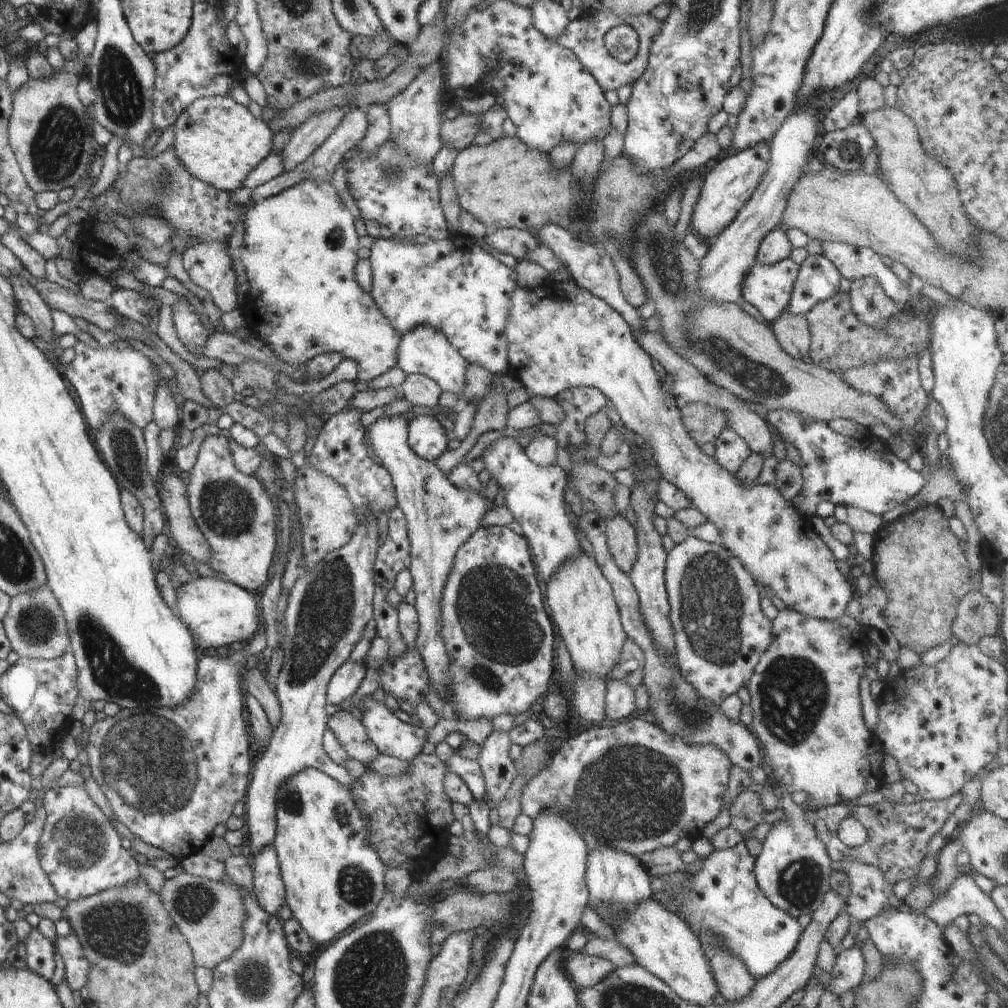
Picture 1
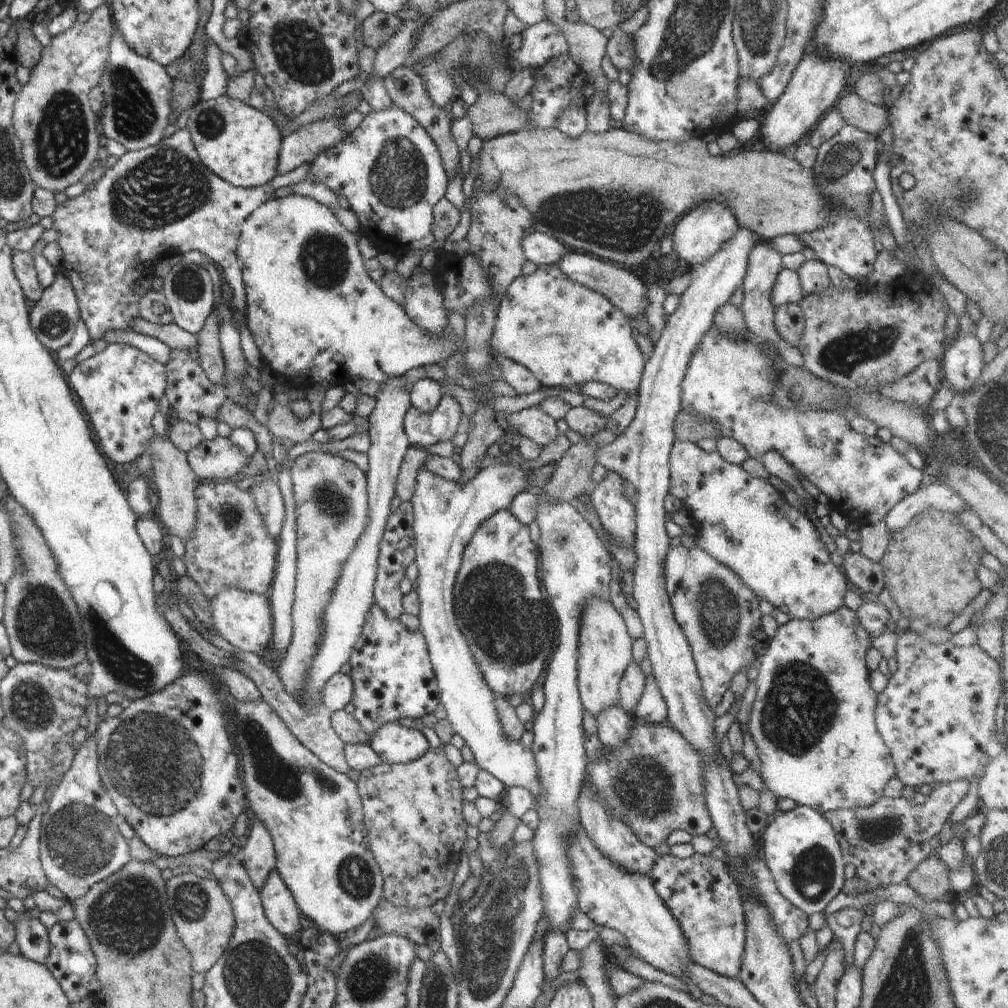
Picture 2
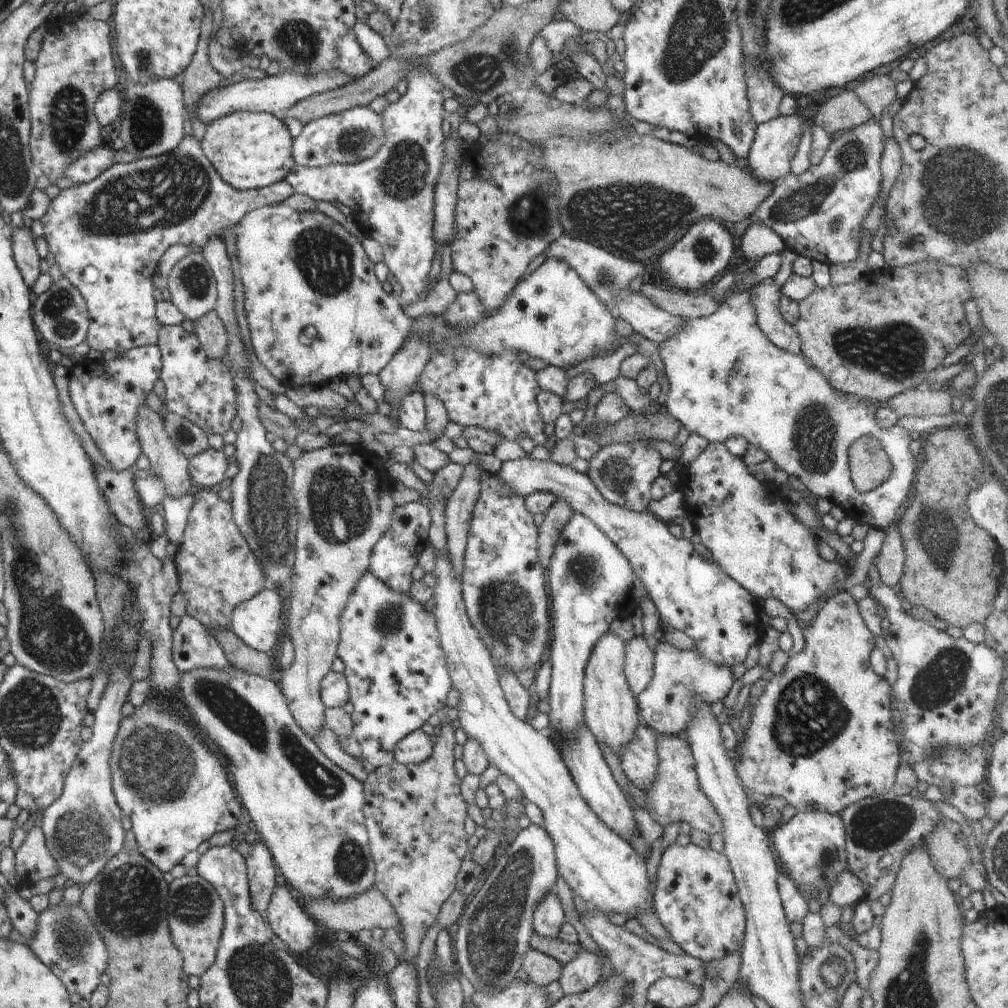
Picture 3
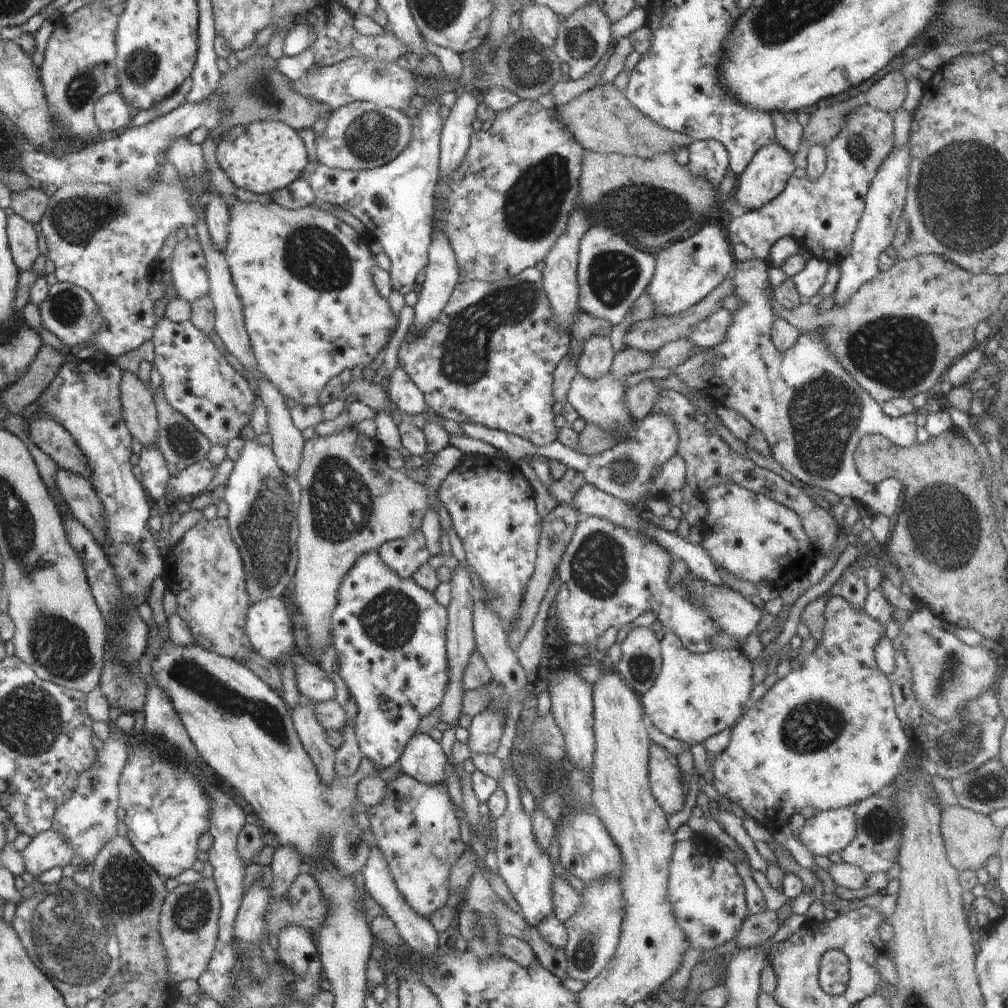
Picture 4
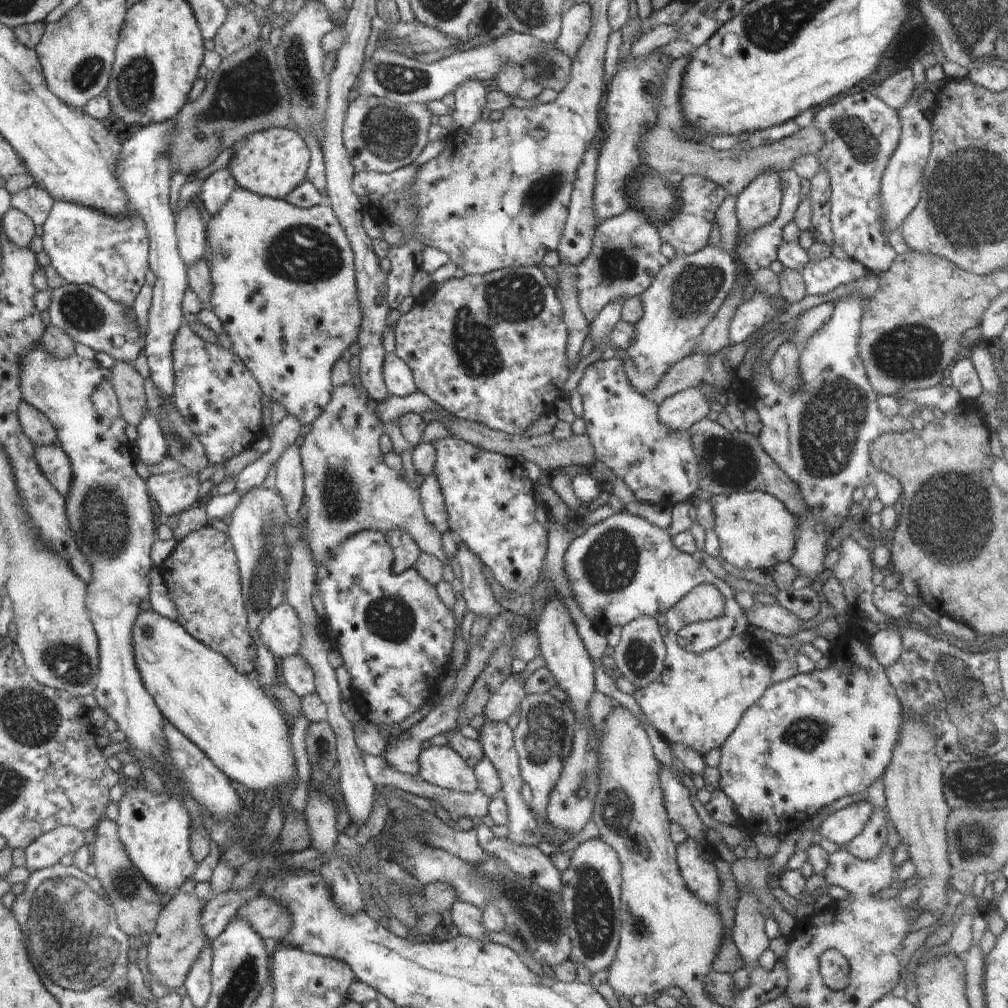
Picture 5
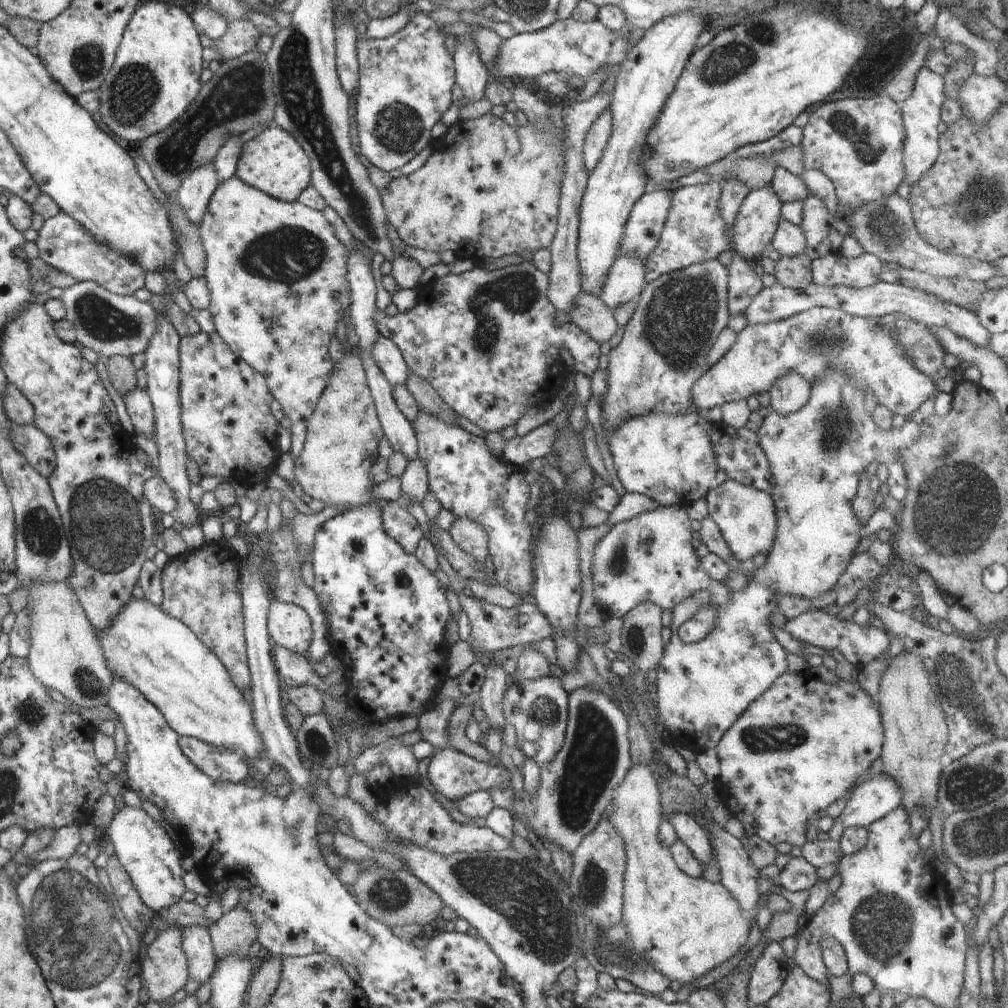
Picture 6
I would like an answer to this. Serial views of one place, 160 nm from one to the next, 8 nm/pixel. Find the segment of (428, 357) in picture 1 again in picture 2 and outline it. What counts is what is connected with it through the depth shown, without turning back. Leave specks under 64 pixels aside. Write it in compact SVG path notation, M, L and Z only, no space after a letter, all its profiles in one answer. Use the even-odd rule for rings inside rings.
M420 264L413 271L411 281L407 282L403 308L418 327L431 335L436 336L450 327L433 274Z

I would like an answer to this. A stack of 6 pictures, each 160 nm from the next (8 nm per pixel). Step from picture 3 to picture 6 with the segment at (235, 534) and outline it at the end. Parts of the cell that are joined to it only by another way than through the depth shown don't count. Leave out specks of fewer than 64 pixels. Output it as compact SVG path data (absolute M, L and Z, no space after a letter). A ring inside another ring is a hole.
M212 543L169 560L162 570L163 599L159 607L188 626L222 661L232 682L243 693L251 689L251 672L247 663L238 558L235 550Z

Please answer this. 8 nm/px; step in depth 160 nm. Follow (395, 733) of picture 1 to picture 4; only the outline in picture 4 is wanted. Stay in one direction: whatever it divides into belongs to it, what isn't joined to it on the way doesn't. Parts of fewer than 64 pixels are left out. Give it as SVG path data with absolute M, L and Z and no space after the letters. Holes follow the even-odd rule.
M417 732L408 741L406 748L404 748L399 758L399 763L402 772L425 785L444 785L446 784L446 768L448 768L448 763L450 763L456 771L454 763L451 762L454 762L454 760L450 759L451 757L446 756L439 742L434 741L432 737L426 733Z

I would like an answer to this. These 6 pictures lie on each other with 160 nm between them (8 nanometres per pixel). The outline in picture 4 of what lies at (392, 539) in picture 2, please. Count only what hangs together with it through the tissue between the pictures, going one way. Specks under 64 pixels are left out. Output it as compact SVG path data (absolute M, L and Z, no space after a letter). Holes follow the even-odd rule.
M422 531L385 542L377 548L379 557L393 573L410 578L431 557Z

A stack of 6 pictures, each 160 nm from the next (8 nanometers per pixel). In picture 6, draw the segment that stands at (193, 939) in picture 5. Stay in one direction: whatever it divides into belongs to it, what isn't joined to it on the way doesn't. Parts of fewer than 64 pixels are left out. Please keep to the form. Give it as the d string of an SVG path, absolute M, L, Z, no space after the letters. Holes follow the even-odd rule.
M168 927L164 932L158 933L156 939L148 945L146 958L141 964L141 987L148 992L150 999L162 1005L178 990L184 989L191 977L187 956L182 948L181 928Z

